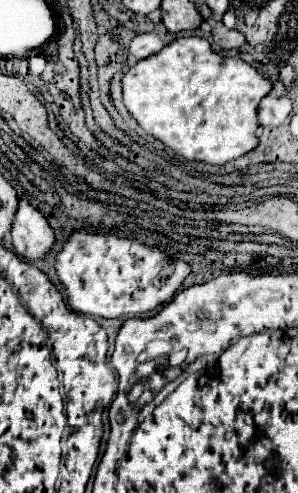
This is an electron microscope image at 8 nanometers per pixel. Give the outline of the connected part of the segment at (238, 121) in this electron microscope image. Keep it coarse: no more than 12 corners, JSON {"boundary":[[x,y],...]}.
{"boundary":[[187,36],[123,76],[139,126],[187,160],[257,144],[273,82]]}

